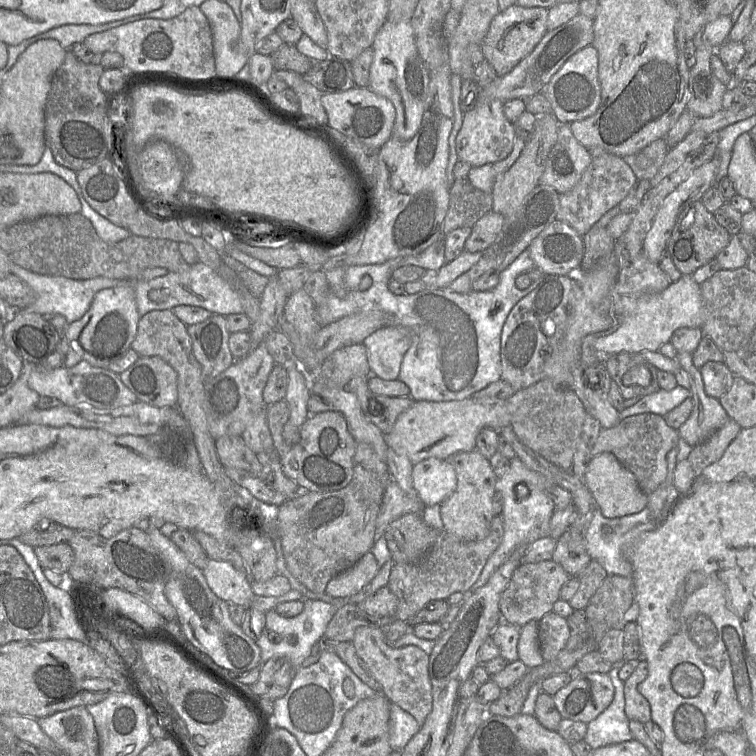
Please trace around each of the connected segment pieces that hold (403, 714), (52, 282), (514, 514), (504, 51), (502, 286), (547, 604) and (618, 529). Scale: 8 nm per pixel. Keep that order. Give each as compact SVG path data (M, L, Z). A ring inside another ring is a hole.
M390 703L389 745L393 751L402 751L421 727L411 714Z
M16 264L13 265L11 271L12 274L18 276L35 292L36 300L34 303L24 308L26 311L41 315L48 313L61 314L67 319L69 324L81 319L87 313L95 295L100 290L115 287L119 285L119 281L121 281L121 279L107 278L103 276L92 279L77 280L64 276L41 275L31 272Z
M515 456L510 460L510 467L498 479L496 485L496 491L501 494L503 499L501 512L504 525L503 539L498 548L488 558L478 580L472 585L469 591L473 592L483 587L496 569L511 556L518 546L523 544L531 545L535 540L549 536L550 519L555 510L555 505L548 495L548 489L554 484L546 476L526 467L518 457ZM518 483L524 483L529 490L525 498L519 499L517 497L515 487Z
M512 4L500 11L491 21L488 32L481 43L481 50L497 76L509 73L540 42L546 33L548 9L543 7L525 8Z
M440 239L417 255L397 257L381 264L351 265L345 270L344 283L346 295L338 298L329 291L325 303L316 306L316 319L325 326L347 315L364 311L382 311L388 326L403 326L410 330L412 342L402 360L398 379L410 389L410 397L415 401L455 401L470 398L489 384L501 379L501 332L512 308L533 291L539 281L531 282L528 288L520 290L515 285L516 278L537 267L528 248L524 250L506 269L499 273L499 283L491 290L457 293L448 287L425 287L415 294L396 295L388 288L391 275L399 267L414 265L426 270L438 271L445 264L444 240Z
M552 559L538 563L522 562L515 569L500 597L499 608L503 621L519 628L530 621L539 621L553 610L554 603L560 599L562 586L570 577L564 568Z
M673 484L669 486L667 498L658 519L651 517L650 510L647 507L638 513L618 518L607 518L602 514L601 510L596 507L589 526L584 534L586 549L591 559L598 561L605 568L608 575L632 577L633 567L624 556L624 546L632 542L641 533L657 529L668 517L670 505L679 494L680 493Z

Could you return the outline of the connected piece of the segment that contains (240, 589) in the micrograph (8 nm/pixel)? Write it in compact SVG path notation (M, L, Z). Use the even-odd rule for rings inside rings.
M208 559L202 570L210 589L228 604L247 607L254 593L251 580L226 561Z

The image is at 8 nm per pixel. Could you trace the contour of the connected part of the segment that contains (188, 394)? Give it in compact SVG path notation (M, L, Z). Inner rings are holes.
M171 309L153 310L140 317L137 334L131 348L140 356L158 356L166 361L177 373L177 408L188 422L194 436L194 442L202 464L202 472L216 488L235 488L218 459L215 440L210 434L204 409L205 382L202 379L201 365L192 350L191 338L187 326L179 320Z

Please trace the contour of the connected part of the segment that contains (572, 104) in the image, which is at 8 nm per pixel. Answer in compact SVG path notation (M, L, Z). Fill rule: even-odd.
M589 45L573 54L543 87L552 107L552 114L560 124L570 124L592 116L601 101L601 88L598 80L598 52Z

